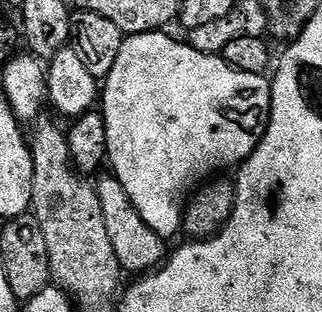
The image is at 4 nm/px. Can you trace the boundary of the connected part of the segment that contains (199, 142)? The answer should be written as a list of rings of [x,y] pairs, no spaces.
[[[148,31],[126,38],[115,60],[115,69],[111,69],[109,78],[103,83],[103,114],[107,163],[113,166],[112,174],[127,189],[127,196],[143,221],[147,221],[159,237],[169,241],[176,231],[182,230],[190,196],[210,177],[221,173],[216,171],[244,163],[261,144],[269,128],[273,89],[265,75],[236,71],[220,55],[208,55],[189,46],[188,42],[181,40],[180,43],[165,34],[169,33]]]

